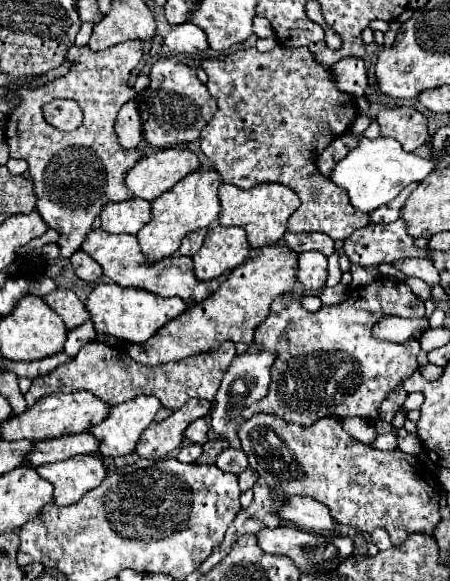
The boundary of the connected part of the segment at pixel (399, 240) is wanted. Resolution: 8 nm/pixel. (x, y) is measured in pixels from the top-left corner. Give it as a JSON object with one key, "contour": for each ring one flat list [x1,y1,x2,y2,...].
{"contour":[[396,220,390,224,370,224,356,230,344,240,344,252,350,262,360,266,392,264,402,258,426,258,428,248,414,246,414,238,406,234,406,222]]}

